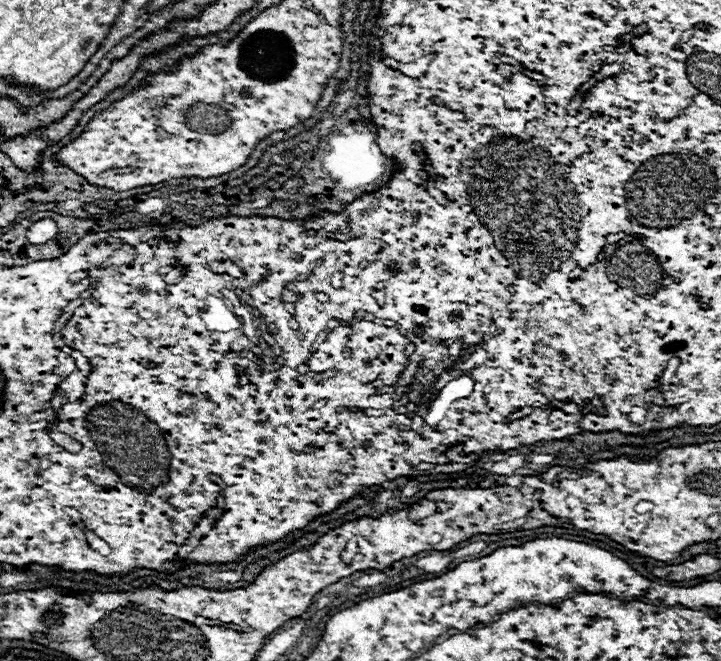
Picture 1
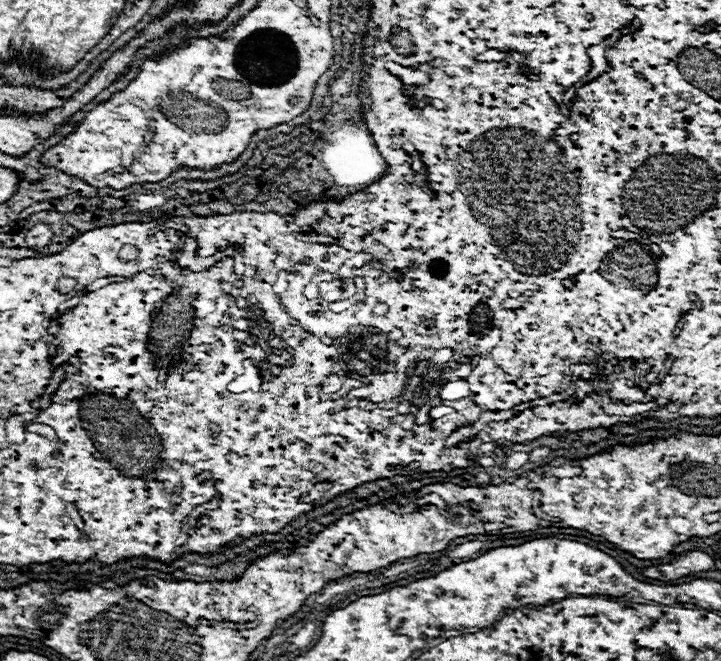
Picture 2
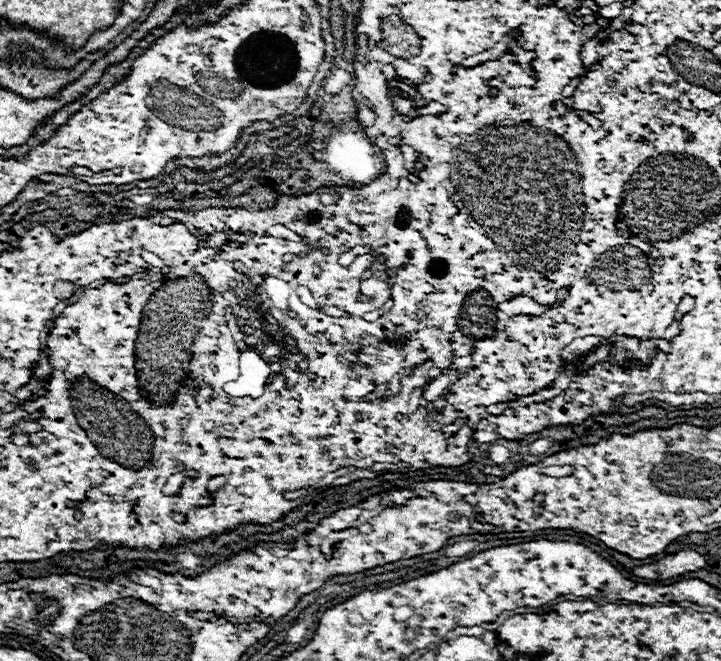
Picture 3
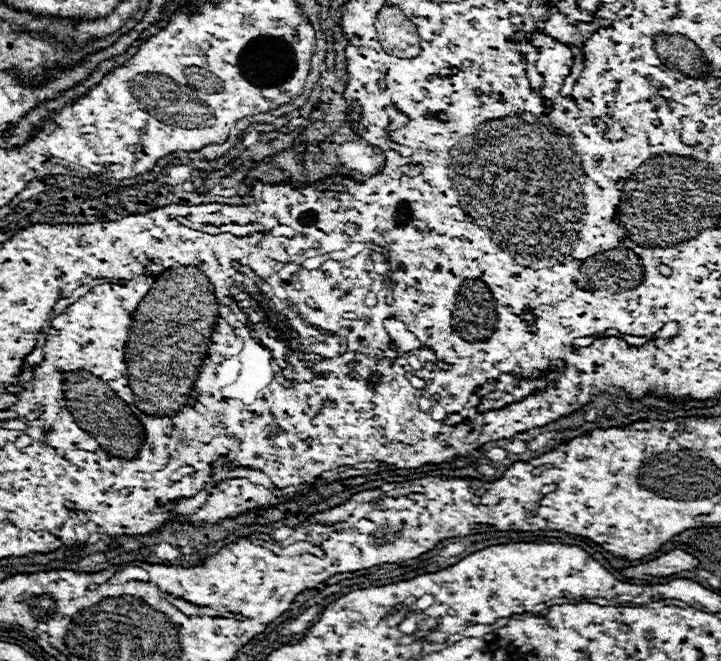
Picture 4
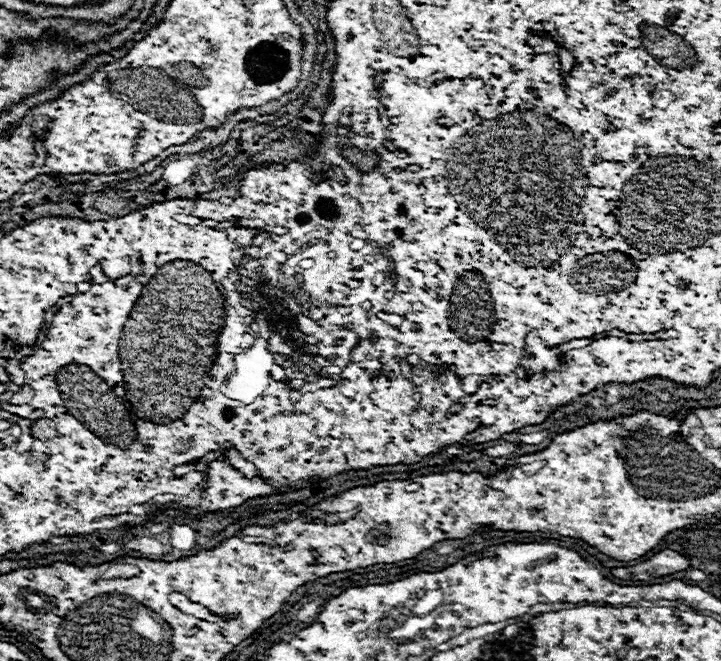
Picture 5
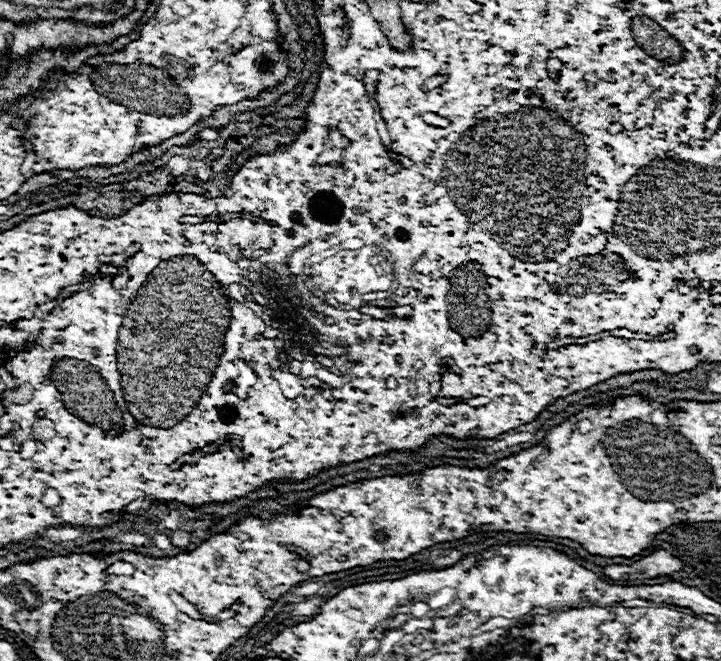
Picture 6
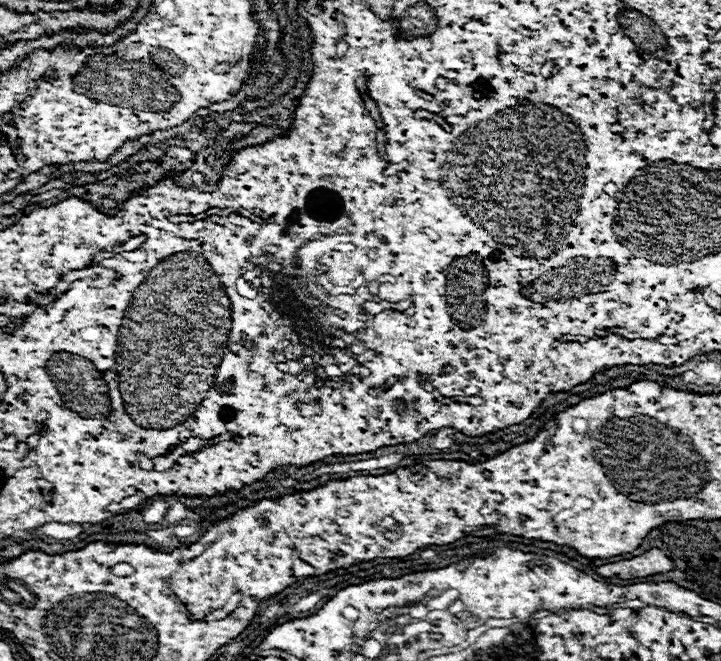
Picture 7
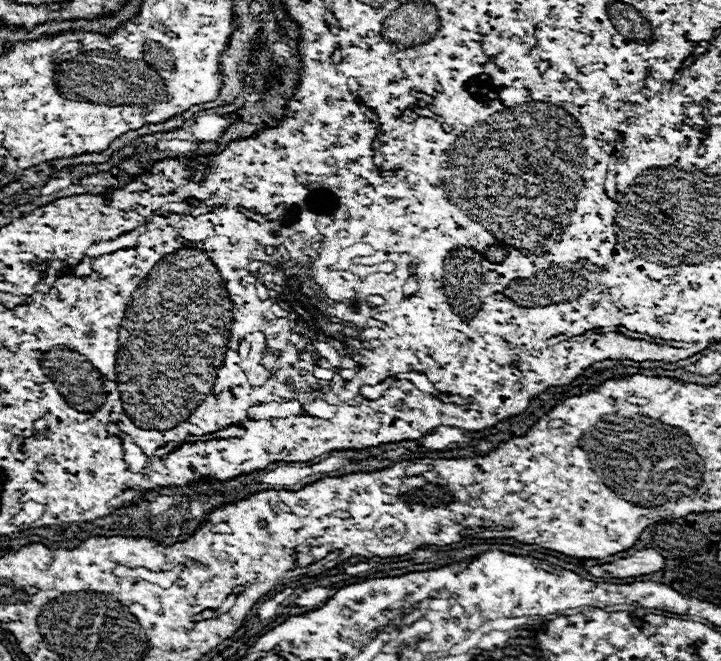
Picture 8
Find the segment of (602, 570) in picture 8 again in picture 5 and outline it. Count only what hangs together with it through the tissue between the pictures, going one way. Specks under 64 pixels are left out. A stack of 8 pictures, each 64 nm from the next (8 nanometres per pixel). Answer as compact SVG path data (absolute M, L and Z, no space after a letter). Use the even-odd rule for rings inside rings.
M662 550L636 566L610 568L610 572L612 572L612 576L616 576L620 580L654 580L654 578L660 578L666 574L688 570L688 568L690 568L690 562L684 556L680 556L678 552L672 552L672 550Z

